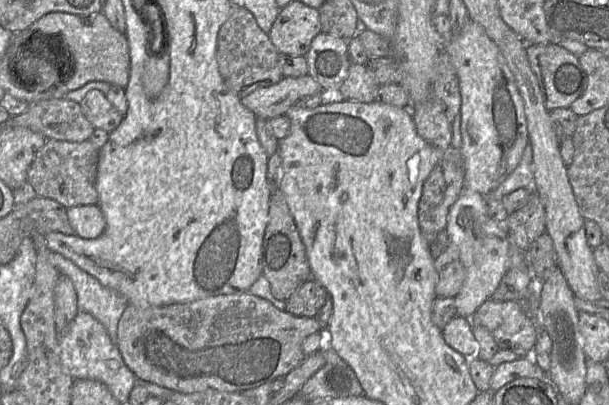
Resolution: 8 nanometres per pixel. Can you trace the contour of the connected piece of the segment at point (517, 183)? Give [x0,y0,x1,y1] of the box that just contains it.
[486,142,533,205]

